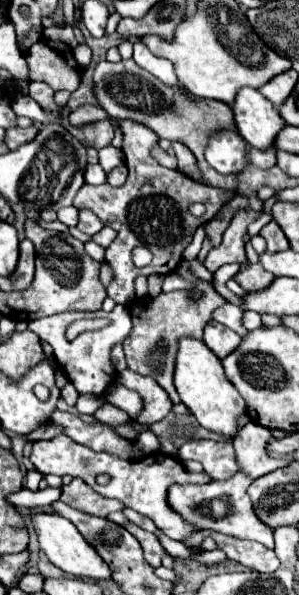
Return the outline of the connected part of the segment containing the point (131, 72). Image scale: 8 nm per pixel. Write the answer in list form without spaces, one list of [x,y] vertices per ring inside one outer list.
[[[107,60],[99,62],[93,72],[93,96],[109,116],[141,122],[149,126],[151,130],[155,130],[159,138],[185,144],[197,158],[203,184],[237,190],[237,176],[217,174],[217,170],[213,170],[203,158],[203,150],[213,132],[227,130],[227,128],[235,130],[233,112],[227,104],[217,102],[217,100],[201,100],[195,96],[185,96],[179,90],[167,88],[163,82],[159,82],[157,78],[141,70],[133,60],[121,60],[117,64],[111,64]]]

